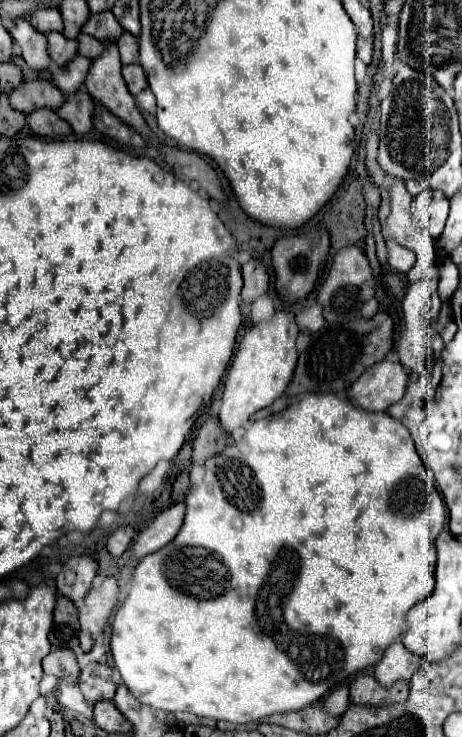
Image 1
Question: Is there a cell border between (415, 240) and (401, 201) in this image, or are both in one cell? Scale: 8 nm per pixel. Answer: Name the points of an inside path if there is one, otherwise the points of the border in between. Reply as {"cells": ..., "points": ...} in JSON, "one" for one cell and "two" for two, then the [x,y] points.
{"cells":"one","points":[[414,236]]}

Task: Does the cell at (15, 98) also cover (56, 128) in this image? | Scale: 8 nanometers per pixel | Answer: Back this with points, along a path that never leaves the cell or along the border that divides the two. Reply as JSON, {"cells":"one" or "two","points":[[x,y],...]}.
{"cells":"two","points":[[26,115],[32,114],[34,111],[43,108],[48,108],[52,111],[56,111]]}

